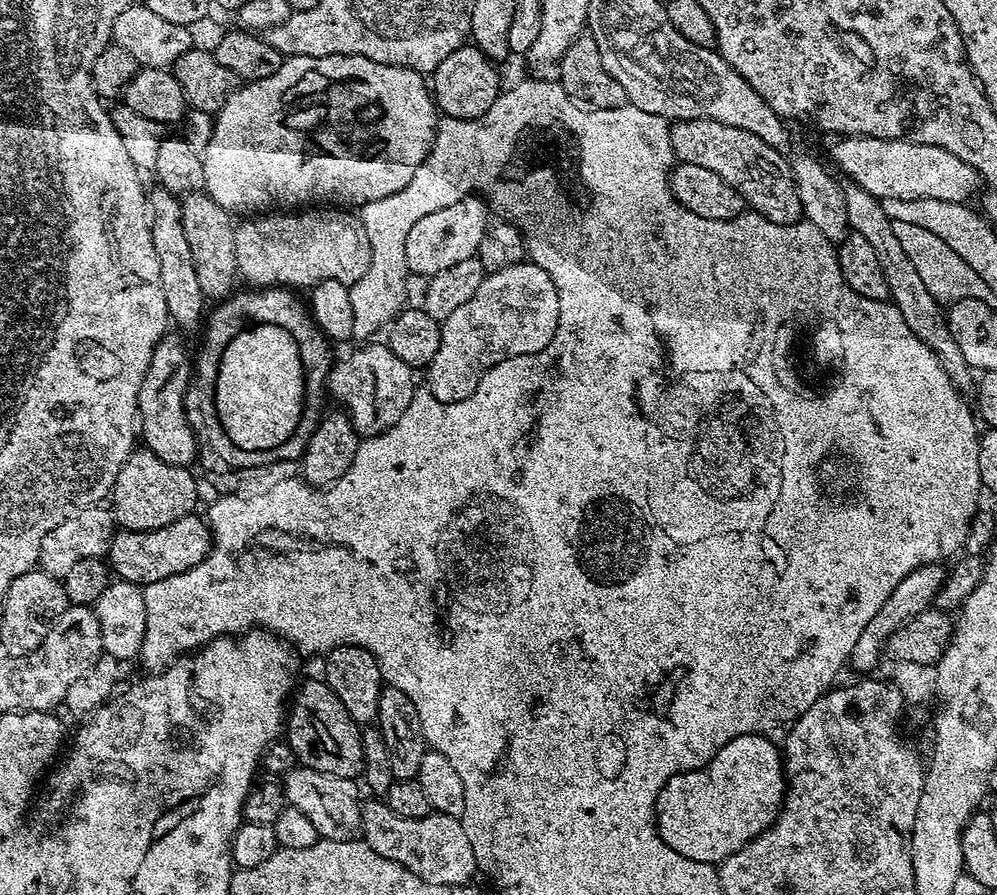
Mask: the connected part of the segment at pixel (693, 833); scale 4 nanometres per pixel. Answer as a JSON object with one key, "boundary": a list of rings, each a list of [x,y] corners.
{"boundary":[[[755,732],[735,736],[703,768],[680,772],[670,777],[666,786],[662,786],[656,799],[656,831],[678,854],[694,862],[716,866],[771,826],[784,802],[786,777],[781,749],[777,745],[775,748],[768,738]]]}

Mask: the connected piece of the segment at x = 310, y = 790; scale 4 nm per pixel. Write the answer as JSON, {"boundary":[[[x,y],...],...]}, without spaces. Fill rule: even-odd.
{"boundary":[[[297,766],[287,776],[283,777],[283,781],[285,801],[291,807],[302,810],[302,814],[306,814],[306,818],[310,818],[310,822],[314,822],[314,830],[318,830],[320,837],[325,840],[350,840],[357,835],[358,829],[361,827],[362,800],[359,800],[360,792],[356,789],[358,786],[356,780],[338,778],[334,774],[322,774],[318,770]]]}

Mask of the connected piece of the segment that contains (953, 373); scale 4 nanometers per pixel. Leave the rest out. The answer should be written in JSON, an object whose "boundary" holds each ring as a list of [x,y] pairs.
{"boundary":[[[853,184],[847,185],[843,191],[849,227],[851,231],[862,234],[870,242],[870,246],[873,247],[874,252],[878,256],[878,262],[882,265],[883,276],[886,278],[891,303],[902,314],[907,328],[920,341],[926,342],[930,346],[932,352],[942,362],[943,369],[950,374],[951,381],[954,382],[956,388],[959,388],[962,392],[966,392],[967,389],[969,391],[974,384],[973,369],[966,362],[958,342],[950,334],[948,322],[941,305],[927,291],[926,285],[919,277],[919,273],[917,273],[913,263],[906,256],[902,246],[898,244],[896,235],[892,231],[891,217],[886,214],[880,198],[870,195],[868,191],[864,191]]]}

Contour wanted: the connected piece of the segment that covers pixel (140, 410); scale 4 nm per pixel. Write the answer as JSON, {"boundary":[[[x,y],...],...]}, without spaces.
{"boundary":[[[171,334],[156,343],[150,364],[136,395],[135,415],[138,417],[138,436],[144,439],[147,451],[170,466],[188,468],[196,456],[198,441],[192,433],[184,409],[184,392],[188,389],[190,356]]]}

